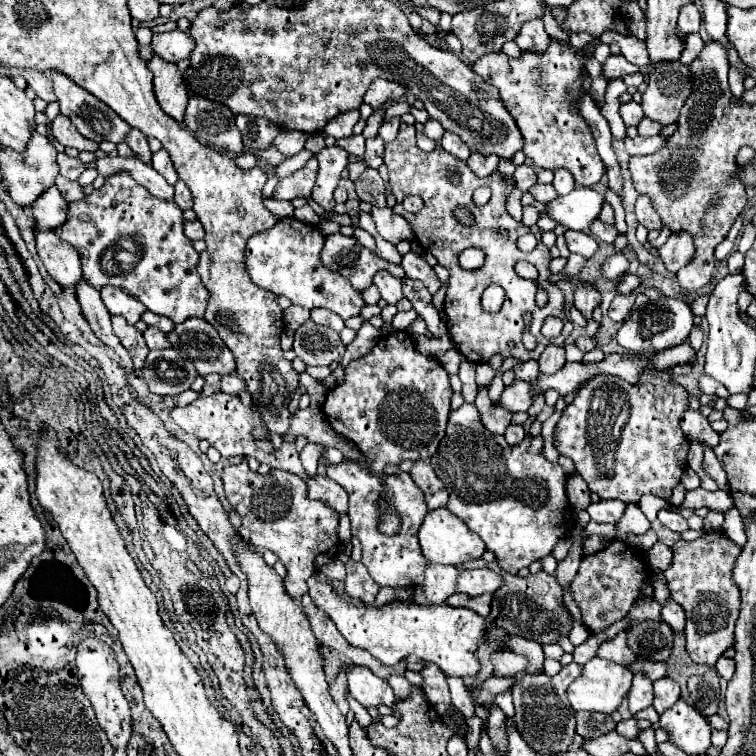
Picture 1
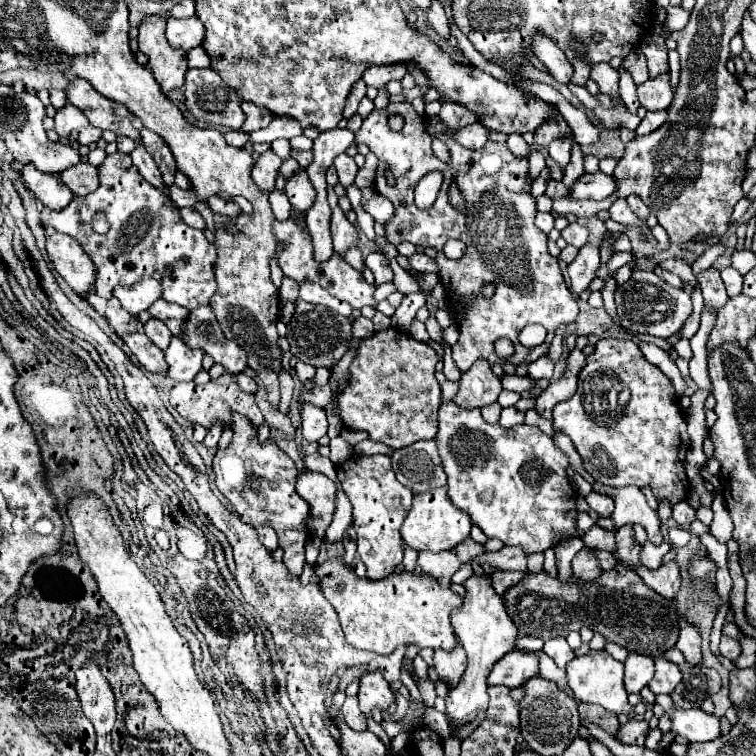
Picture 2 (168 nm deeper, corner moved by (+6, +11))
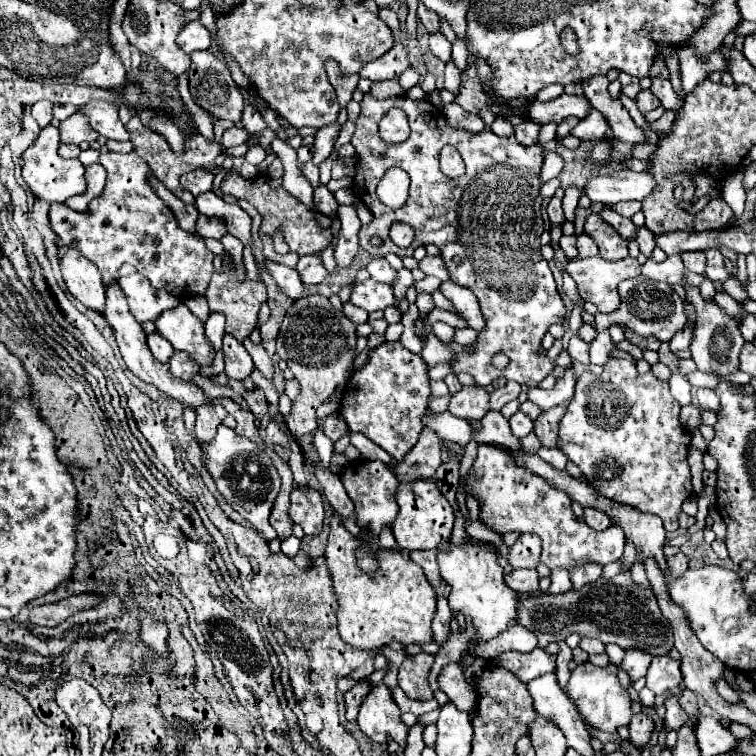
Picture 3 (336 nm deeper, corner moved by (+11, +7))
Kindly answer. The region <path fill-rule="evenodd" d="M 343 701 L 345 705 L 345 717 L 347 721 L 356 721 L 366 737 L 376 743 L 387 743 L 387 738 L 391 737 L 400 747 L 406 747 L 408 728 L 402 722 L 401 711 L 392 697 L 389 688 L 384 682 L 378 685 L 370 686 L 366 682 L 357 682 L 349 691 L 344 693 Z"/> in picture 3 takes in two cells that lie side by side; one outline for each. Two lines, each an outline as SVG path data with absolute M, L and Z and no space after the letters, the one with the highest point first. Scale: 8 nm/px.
M357 682L355 686L351 687L349 691L344 693L343 701L345 705L345 717L347 721L356 721L358 711L367 693L369 693L371 686L366 682Z
M384 682L371 686L358 711L356 722L366 737L376 743L387 743L391 737L400 747L406 747L408 728L402 722L401 711Z

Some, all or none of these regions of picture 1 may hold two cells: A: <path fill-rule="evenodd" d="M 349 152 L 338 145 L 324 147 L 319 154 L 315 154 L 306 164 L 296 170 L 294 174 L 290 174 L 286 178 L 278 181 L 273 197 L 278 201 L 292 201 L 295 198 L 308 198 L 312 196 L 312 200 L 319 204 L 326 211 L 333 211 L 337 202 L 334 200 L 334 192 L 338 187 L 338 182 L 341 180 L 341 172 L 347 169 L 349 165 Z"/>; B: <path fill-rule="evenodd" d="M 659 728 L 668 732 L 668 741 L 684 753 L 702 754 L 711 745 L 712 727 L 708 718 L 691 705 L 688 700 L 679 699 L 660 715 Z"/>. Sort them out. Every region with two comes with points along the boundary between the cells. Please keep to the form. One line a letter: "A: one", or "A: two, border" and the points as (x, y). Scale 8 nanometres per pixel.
A: two, border (315, 156), (318, 168), (316, 179), (311, 189), (311, 195)
B: one

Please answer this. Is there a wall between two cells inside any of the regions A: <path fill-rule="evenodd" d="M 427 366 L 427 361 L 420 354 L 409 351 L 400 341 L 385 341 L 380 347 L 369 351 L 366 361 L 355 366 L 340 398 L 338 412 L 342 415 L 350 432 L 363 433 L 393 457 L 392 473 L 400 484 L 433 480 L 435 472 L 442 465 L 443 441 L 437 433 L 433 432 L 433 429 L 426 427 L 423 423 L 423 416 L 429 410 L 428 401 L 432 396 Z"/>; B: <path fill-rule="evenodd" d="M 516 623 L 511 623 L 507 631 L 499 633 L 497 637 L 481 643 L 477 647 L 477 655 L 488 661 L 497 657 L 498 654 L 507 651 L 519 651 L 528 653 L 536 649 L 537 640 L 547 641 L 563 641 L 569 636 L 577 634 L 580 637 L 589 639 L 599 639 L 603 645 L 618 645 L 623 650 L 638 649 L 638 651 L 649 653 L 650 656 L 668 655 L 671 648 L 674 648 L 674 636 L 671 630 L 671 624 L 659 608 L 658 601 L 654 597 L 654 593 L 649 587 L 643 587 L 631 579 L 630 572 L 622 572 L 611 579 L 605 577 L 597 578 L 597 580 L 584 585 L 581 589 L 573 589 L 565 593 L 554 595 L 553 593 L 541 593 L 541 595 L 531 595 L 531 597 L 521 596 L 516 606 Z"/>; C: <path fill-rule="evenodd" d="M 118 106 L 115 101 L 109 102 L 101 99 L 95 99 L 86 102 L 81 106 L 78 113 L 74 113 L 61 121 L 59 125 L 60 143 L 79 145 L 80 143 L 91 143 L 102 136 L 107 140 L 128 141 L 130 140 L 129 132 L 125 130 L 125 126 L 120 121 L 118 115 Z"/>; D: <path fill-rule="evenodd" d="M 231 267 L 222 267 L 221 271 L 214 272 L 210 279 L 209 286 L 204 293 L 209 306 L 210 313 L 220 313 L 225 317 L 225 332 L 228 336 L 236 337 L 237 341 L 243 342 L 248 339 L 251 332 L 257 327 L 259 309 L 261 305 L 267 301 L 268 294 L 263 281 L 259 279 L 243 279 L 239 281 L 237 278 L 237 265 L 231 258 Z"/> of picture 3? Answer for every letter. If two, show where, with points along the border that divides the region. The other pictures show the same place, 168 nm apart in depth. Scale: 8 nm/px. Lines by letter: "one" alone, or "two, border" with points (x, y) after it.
A: two, border (425, 427), (420, 431), (412, 447), (399, 460), (394, 460)
B: two, border (516, 623), (524, 626), (537, 639)
C: two, border (78, 112), (88, 123), (100, 135)
D: one

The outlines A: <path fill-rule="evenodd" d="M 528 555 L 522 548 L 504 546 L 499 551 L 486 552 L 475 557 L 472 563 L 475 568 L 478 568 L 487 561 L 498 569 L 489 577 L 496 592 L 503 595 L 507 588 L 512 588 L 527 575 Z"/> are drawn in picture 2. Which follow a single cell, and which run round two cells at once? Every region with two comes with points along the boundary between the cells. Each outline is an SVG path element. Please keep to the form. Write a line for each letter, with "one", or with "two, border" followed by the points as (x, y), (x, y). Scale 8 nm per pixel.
A: two, border (498, 570), (512, 570), (526, 572)

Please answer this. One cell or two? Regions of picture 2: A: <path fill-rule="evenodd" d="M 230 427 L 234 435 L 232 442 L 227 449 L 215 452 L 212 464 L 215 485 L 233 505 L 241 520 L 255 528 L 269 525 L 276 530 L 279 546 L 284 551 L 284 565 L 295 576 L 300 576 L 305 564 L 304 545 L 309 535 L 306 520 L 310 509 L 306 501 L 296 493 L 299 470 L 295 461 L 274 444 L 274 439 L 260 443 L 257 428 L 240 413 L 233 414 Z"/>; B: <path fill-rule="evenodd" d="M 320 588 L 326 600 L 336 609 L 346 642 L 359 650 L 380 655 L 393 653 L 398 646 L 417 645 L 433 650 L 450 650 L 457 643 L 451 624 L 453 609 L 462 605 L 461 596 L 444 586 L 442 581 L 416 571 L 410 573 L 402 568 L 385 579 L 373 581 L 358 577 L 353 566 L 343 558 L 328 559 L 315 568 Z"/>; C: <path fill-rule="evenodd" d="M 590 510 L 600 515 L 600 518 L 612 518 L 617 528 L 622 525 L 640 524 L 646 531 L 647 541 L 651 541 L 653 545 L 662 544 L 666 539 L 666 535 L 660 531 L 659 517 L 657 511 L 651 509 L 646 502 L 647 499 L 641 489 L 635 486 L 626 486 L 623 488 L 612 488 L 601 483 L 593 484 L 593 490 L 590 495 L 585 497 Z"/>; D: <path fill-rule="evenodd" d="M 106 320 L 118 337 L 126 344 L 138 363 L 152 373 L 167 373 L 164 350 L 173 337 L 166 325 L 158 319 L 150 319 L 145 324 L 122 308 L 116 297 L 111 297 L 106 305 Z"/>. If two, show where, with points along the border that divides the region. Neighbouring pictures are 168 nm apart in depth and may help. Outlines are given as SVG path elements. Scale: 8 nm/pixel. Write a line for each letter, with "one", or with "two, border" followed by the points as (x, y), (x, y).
A: one
B: one
C: two, border (592, 490), (607, 494), (612, 499), (614, 508), (611, 512), (611, 517)
D: two, border (144, 324), (145, 334), (162, 351)

